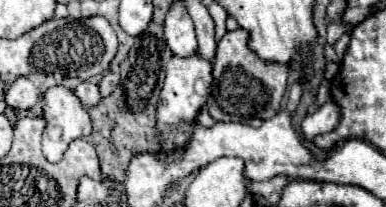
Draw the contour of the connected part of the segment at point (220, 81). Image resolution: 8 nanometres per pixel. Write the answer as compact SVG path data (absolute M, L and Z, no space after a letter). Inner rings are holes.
M245 29L227 31L217 45L217 57L213 63L213 93L207 101L211 117L217 121L249 123L255 117L269 119L277 115L289 73L291 67L287 63L261 61L261 57L249 49L249 33L245 33Z

